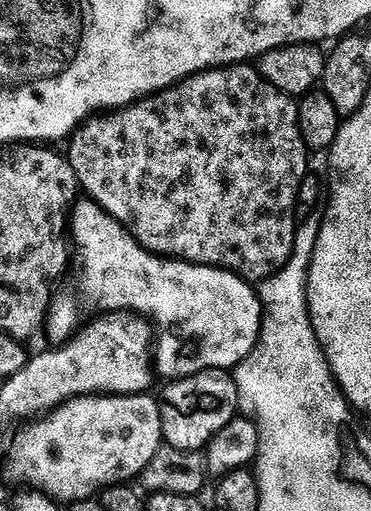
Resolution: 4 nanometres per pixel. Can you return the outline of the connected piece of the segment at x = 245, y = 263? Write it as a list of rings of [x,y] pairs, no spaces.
[[[241,64],[233,68],[209,70],[191,79],[179,91],[181,94],[173,102],[168,102],[157,110],[138,108],[127,113],[130,115],[118,122],[104,122],[92,131],[88,131],[88,128],[81,129],[78,136],[71,139],[72,147],[66,154],[66,160],[74,168],[81,191],[85,195],[88,193],[87,197],[91,201],[120,223],[129,234],[133,234],[141,246],[146,247],[151,254],[159,254],[161,258],[191,262],[193,266],[217,266],[219,270],[228,270],[249,284],[259,284],[283,270],[292,255],[298,225],[296,201],[300,198],[300,189],[303,188],[304,177],[308,174],[310,151],[302,140],[297,99],[278,93],[261,78],[259,69],[252,67],[251,70],[250,67],[251,65]]]

